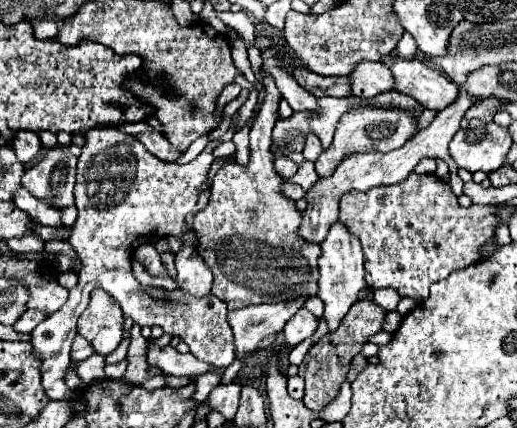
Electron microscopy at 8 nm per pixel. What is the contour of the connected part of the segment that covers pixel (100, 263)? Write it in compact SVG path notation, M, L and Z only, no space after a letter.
M92 129L86 133L74 187L78 219L70 235L70 245L82 259L78 285L70 289L66 305L30 333L32 353L42 361L42 387L50 399L68 401L72 397L72 391L64 383L64 373L70 367L76 321L88 307L92 289L98 287L120 303L124 317L130 317L140 327L160 325L166 333L178 335L200 361L224 369L236 359L234 333L228 325L228 309L222 299L216 295L198 299L180 289L168 293L162 287L148 287L138 283L130 269L130 255L138 245L146 241L156 243L168 235L186 243L192 235L192 229L186 225L186 215L198 203L200 187L206 183L210 165L214 163L212 152L220 142L220 139L209 142L194 161L180 165L154 157L134 135L126 135L120 129Z

